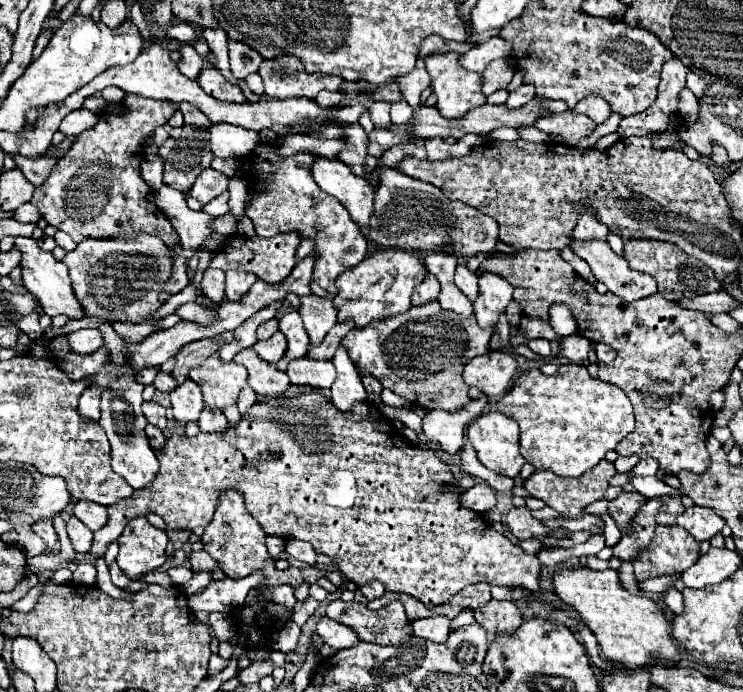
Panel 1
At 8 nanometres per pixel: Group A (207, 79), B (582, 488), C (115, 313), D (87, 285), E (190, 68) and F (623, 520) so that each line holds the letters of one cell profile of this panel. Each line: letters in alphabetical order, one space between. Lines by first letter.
A
B
C D
E
F

